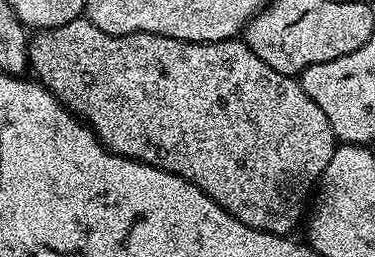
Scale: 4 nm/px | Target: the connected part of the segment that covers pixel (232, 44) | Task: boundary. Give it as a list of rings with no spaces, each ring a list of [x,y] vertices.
[[[80,17],[65,25],[57,25],[44,31],[36,30],[30,36],[27,45],[27,61],[34,78],[48,91],[52,91],[72,115],[85,121],[111,154],[124,155],[126,159],[136,159],[138,163],[153,165],[157,169],[165,169],[169,173],[179,175],[185,181],[197,185],[197,189],[201,189],[210,199],[217,201],[217,205],[221,205],[221,209],[237,217],[237,221],[253,229],[261,229],[265,233],[284,237],[292,234],[291,230],[298,225],[299,218],[300,223],[304,218],[325,165],[329,165],[329,157],[333,157],[337,146],[335,134],[329,125],[329,117],[325,117],[325,113],[321,113],[320,107],[317,106],[317,101],[313,101],[313,97],[305,93],[298,78],[277,73],[277,69],[269,69],[269,65],[265,65],[265,61],[261,61],[261,57],[257,57],[257,53],[253,53],[253,49],[249,49],[246,42],[239,37],[212,43],[190,43],[173,37],[161,37],[157,33],[140,31],[136,35],[110,35],[97,29],[97,25],[90,23],[86,17]]]

